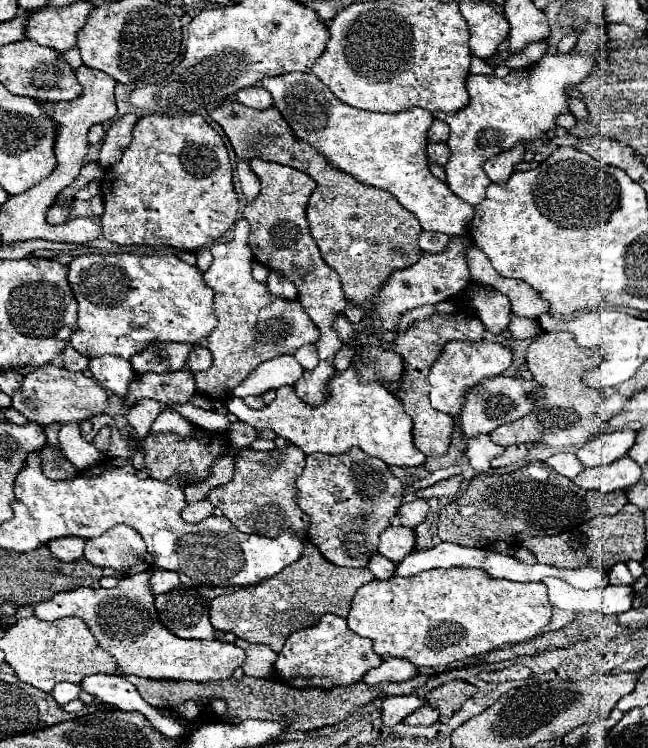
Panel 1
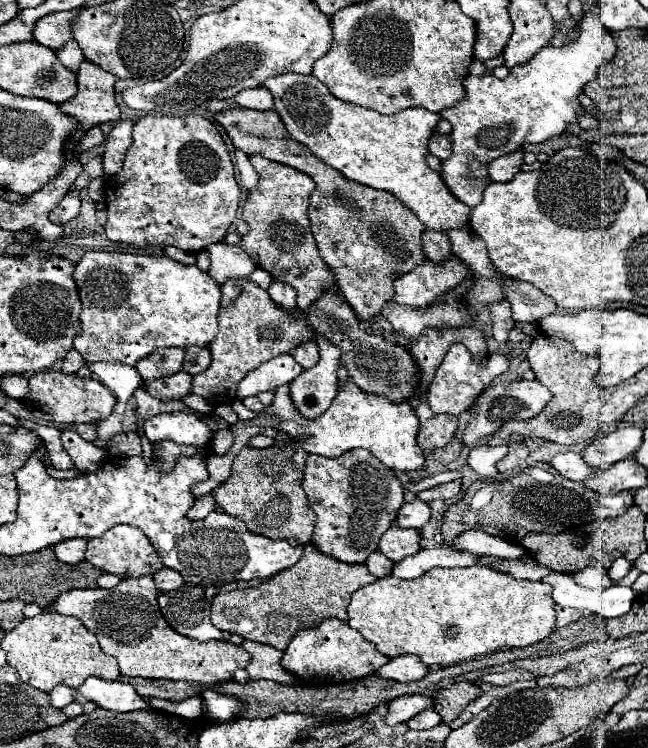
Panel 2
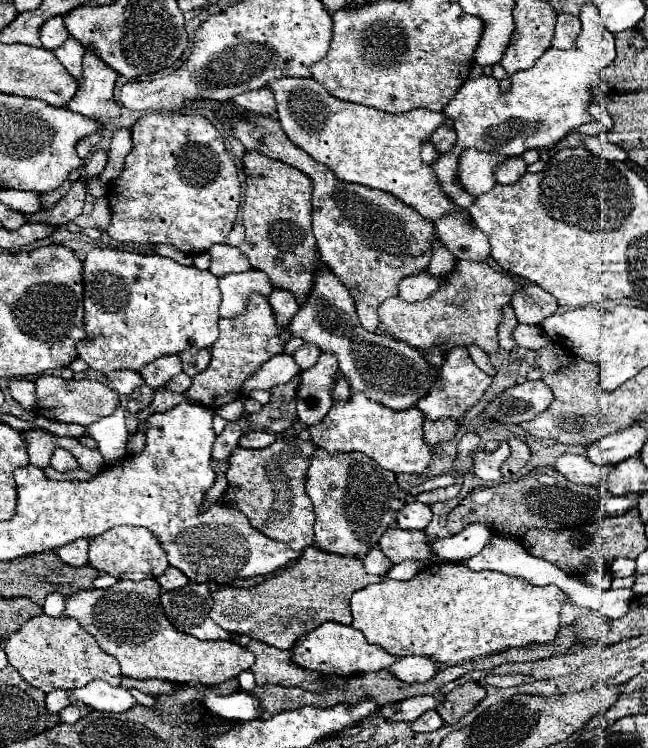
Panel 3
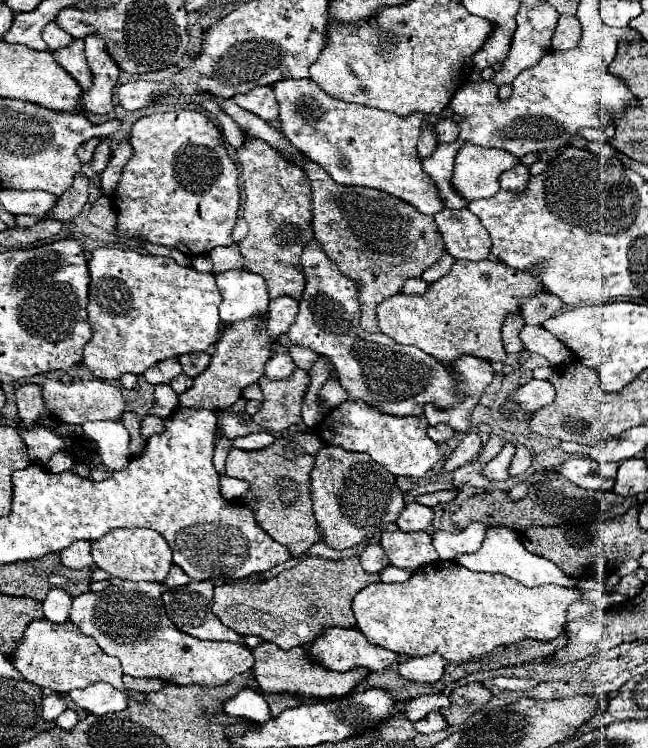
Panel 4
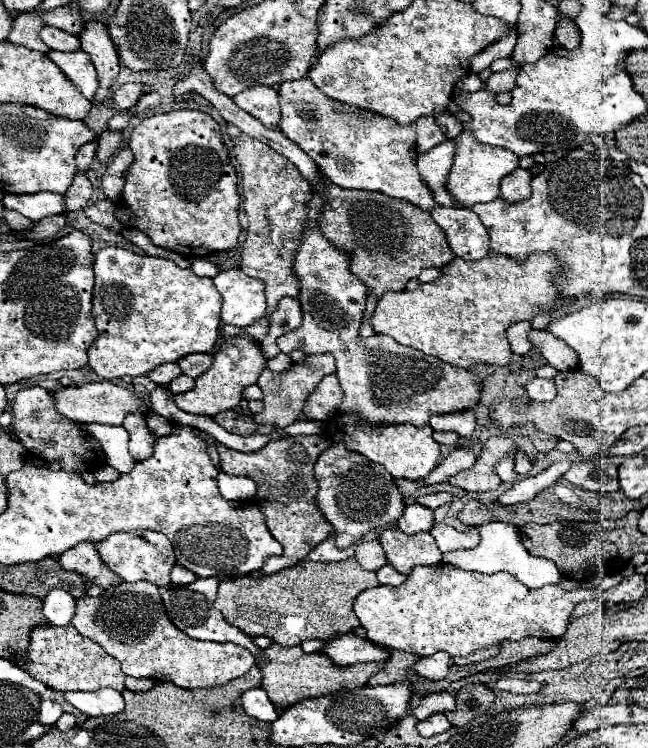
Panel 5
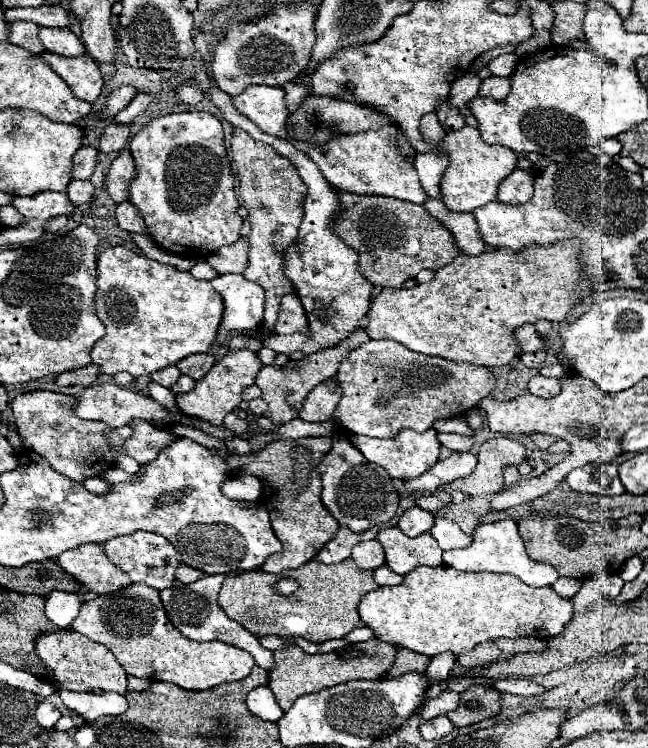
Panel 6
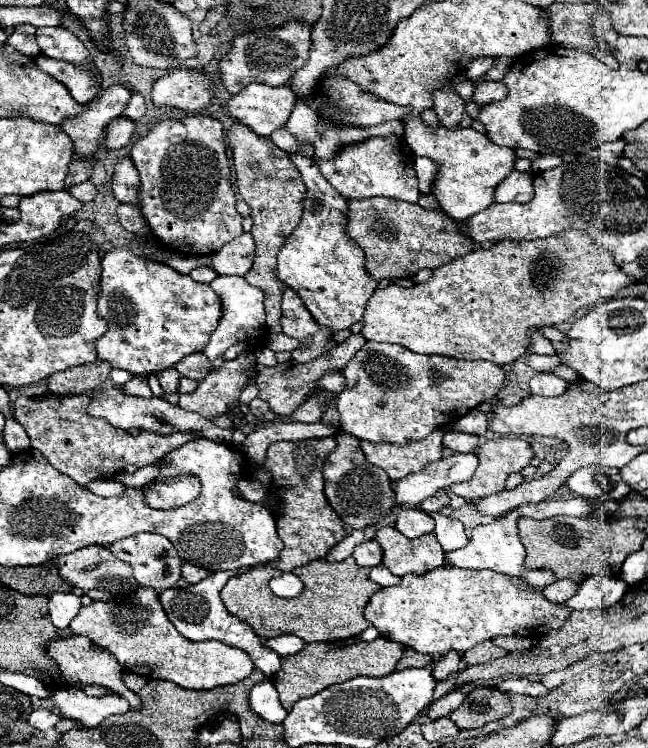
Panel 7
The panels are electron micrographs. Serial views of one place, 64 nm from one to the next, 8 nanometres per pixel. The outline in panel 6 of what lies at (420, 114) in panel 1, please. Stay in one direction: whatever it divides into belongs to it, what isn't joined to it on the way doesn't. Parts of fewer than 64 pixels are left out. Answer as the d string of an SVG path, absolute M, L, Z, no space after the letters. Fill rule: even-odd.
M288 82L284 86L286 90L286 104L288 104L288 112L292 112L292 108L296 108L296 104L300 104L302 100L306 100L310 96L310 90L298 82ZM384 126L380 130L368 130L356 136L336 136L326 148L312 148L310 158L318 164L324 178L336 188L360 196L380 194L398 200L408 200L414 204L424 204L428 198L420 188L418 174L414 168L412 146L408 144L404 132L398 126Z

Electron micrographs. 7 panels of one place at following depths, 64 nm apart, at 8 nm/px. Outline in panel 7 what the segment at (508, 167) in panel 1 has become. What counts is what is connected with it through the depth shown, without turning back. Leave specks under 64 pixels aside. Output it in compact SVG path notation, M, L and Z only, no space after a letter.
M512 170L496 186L496 202L530 202L534 196L532 174Z

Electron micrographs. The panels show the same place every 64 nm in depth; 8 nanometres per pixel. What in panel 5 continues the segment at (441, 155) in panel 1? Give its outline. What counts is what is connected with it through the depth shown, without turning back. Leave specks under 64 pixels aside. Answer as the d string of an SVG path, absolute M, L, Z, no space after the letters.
M444 110L436 116L436 124L442 128L446 138L454 138L456 134L462 132L462 122L456 116L452 116L448 110Z

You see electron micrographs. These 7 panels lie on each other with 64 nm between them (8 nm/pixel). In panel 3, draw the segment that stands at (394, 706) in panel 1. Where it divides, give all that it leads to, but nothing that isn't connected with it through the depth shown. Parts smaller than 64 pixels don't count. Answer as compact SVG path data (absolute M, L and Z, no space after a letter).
M414 696L408 700L400 702L398 712L394 714L394 720L404 720L404 722L414 722L428 710L436 710L442 704L440 698L436 696Z

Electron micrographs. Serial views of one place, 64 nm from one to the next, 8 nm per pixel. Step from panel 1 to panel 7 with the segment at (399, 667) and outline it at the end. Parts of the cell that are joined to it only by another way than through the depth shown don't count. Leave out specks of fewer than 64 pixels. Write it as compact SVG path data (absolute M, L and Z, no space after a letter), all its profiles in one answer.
M448 652L446 656L442 656L442 658L436 662L434 678L436 678L436 680L446 680L450 674L460 672L460 668L462 668L462 656L460 656L458 652Z

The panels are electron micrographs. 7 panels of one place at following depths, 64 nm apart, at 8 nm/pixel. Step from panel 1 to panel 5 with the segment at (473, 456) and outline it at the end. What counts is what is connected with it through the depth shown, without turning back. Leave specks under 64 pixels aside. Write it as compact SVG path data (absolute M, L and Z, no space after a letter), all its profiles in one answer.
M506 456L506 460L500 460L500 464L496 466L498 476L502 478L502 482L516 482L518 474L514 472L514 458Z

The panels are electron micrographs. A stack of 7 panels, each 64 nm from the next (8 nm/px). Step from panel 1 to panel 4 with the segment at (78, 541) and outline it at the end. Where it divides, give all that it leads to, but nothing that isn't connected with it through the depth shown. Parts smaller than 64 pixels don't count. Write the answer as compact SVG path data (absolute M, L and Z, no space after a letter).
M80 540L80 542L72 544L70 548L66 548L64 552L60 552L60 562L66 568L96 570L96 562L92 558L92 544L86 540Z

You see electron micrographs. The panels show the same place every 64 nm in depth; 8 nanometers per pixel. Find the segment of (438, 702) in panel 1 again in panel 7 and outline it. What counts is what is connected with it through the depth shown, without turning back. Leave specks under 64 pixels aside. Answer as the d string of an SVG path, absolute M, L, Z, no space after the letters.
M476 688L468 694L464 706L450 714L450 720L458 724L458 728L474 730L488 722L502 720L512 712L512 702L508 694L496 688Z

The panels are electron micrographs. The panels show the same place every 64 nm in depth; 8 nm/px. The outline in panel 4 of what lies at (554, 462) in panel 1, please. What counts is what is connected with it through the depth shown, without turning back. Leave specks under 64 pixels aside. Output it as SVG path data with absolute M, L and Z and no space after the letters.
M568 458L562 464L560 474L580 488L588 490L612 490L616 484L616 462L598 464L592 458Z

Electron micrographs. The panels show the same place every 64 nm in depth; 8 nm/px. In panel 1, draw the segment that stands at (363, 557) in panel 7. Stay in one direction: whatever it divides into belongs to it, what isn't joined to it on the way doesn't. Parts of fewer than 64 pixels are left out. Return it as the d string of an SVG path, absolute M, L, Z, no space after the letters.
M374 554L374 556L370 558L370 562L368 562L368 568L370 568L370 572L372 572L378 580L388 580L388 578L394 576L396 564L394 564L392 560L384 558L382 554Z

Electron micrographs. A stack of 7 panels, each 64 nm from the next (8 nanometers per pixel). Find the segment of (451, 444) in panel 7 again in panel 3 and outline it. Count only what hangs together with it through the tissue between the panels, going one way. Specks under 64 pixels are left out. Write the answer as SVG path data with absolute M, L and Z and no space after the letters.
M440 418L436 422L428 420L424 422L424 440L428 444L440 444L440 442L448 442L454 438L459 424L456 421L448 420L448 418Z

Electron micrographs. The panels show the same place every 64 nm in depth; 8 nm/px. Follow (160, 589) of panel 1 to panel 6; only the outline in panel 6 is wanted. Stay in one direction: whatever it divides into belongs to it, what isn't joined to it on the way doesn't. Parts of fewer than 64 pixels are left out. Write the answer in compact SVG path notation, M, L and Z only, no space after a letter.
M180 564L180 568L176 570L176 576L178 576L178 580L180 580L180 582L184 582L184 584L192 584L192 582L200 580L200 578L204 576L204 572L200 572L200 570L192 568L192 566Z

